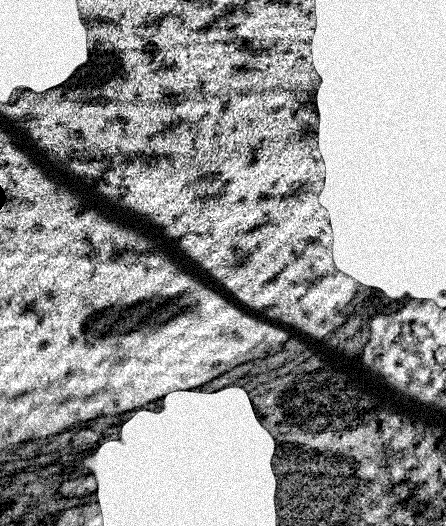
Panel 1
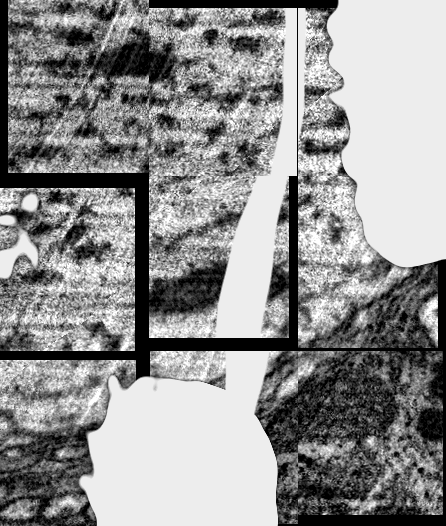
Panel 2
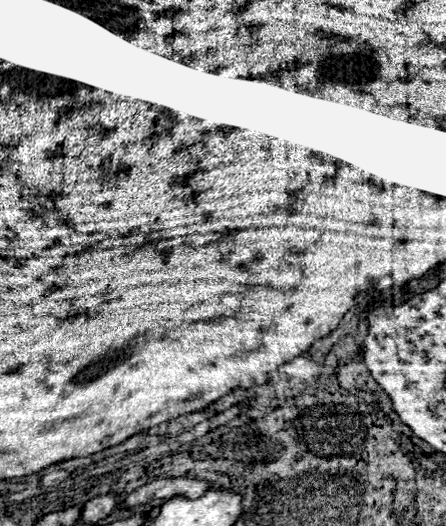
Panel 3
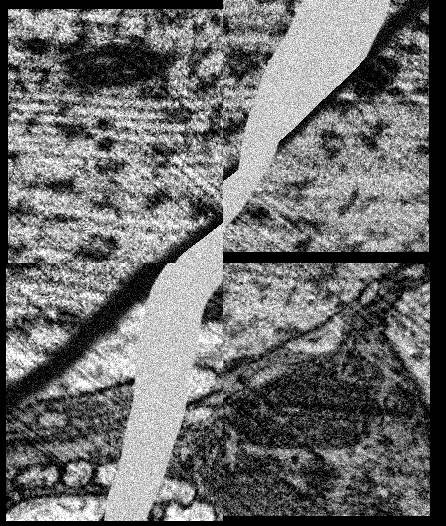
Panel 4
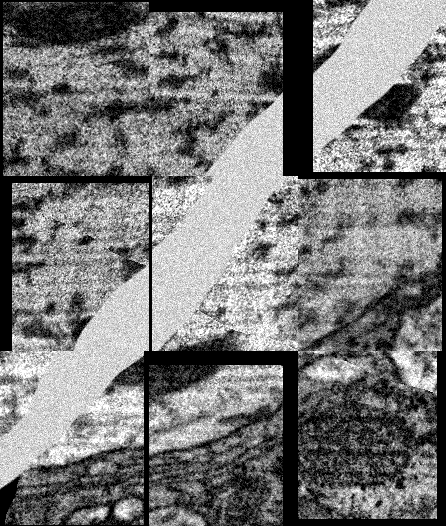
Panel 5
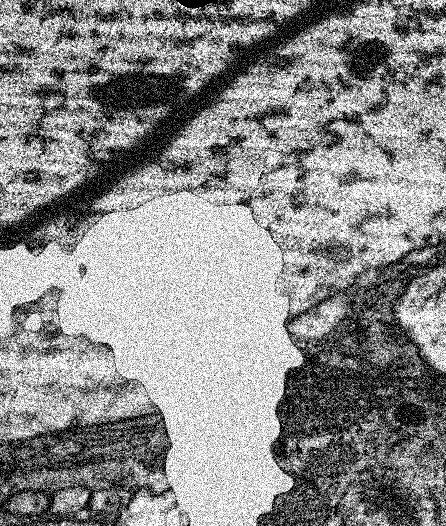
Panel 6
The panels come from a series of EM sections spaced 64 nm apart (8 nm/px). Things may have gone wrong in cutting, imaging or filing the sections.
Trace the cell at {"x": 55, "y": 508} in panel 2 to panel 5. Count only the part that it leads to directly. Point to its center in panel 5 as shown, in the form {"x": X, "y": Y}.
{"x": 130, "y": 509}

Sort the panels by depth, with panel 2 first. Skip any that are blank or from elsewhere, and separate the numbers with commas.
2, 6, 4, 5, 1, 3

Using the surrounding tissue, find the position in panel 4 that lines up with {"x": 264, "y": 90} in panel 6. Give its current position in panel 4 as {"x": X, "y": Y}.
{"x": 246, "y": 92}

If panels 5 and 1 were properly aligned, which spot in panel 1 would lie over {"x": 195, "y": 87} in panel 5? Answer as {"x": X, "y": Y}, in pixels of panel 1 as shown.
{"x": 222, "y": 121}

